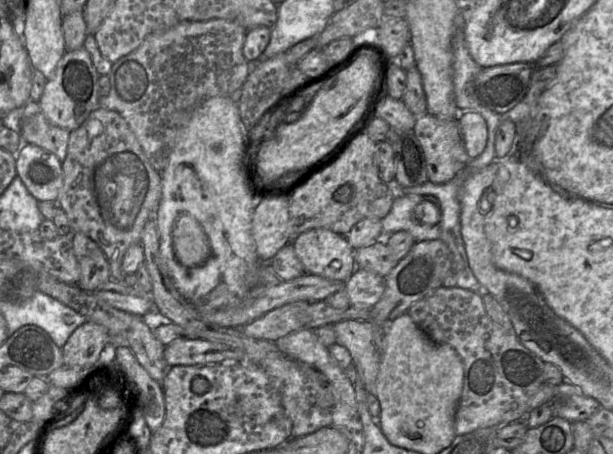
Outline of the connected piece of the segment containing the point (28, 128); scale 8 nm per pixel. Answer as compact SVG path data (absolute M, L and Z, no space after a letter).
M42 112L22 120L20 135L24 143L37 145L63 162L70 132L50 124Z

